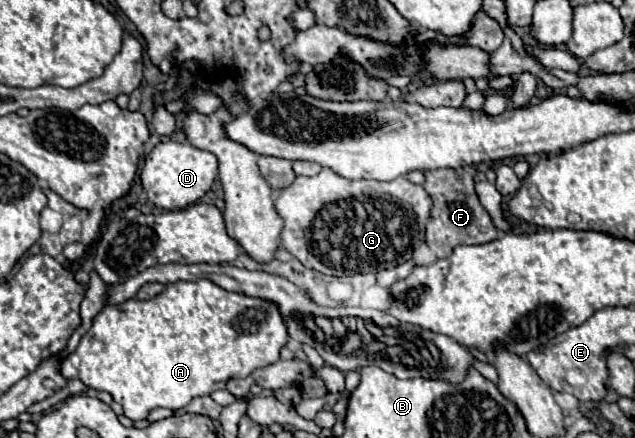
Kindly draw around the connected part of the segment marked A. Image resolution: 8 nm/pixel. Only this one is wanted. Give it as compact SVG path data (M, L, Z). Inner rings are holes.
M198 279L198 281L176 281L176 283L170 283L166 285L166 289L148 299L148 301L140 301L140 299L128 299L124 303L118 303L118 305L104 305L102 311L94 317L94 323L90 327L88 333L84 333L78 349L66 357L62 363L60 363L60 373L62 377L66 379L80 379L86 387L90 389L96 389L96 391L108 391L114 401L118 405L122 405L124 409L124 415L132 421L138 421L138 419L146 419L150 411L158 409L158 407L166 407L166 409L182 409L186 407L194 397L200 397L200 395L210 395L216 387L224 387L226 381L230 379L244 379L248 377L254 369L260 369L264 365L272 365L278 361L280 357L280 349L286 345L286 339L288 339L288 333L286 333L286 325L280 317L280 311L276 309L276 305L272 305L270 301L260 301L260 299L254 299L254 297L248 297L248 295L240 295L240 293L228 293L224 289L220 289L218 285L212 285L212 281L208 279Z

